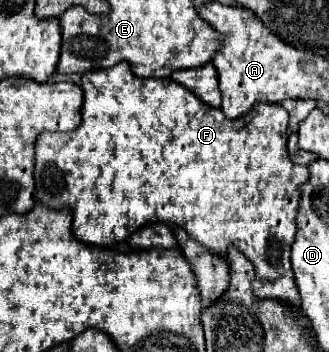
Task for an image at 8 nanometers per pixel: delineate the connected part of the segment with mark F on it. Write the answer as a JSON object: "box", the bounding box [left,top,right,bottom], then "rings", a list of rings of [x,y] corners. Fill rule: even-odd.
{"box":[36,63,310,309],"rings":[[[118,63],[110,69],[100,69],[100,71],[90,71],[82,75],[82,91],[84,91],[84,105],[82,105],[82,125],[70,133],[42,133],[36,141],[36,199],[38,203],[50,207],[50,209],[70,209],[72,211],[72,233],[76,235],[78,241],[94,245],[94,247],[112,247],[116,243],[126,241],[132,233],[142,229],[144,225],[150,223],[168,223],[182,227],[192,239],[202,243],[212,255],[224,257],[230,245],[238,247],[248,261],[252,261],[256,277],[252,281],[252,289],[256,297],[260,299],[280,299],[286,305],[298,307],[300,309],[300,295],[296,283],[294,283],[294,273],[290,265],[290,247],[294,241],[296,233],[296,207],[300,199],[298,187],[310,179],[308,167],[304,165],[294,165],[288,159],[288,111],[282,105],[274,103],[260,103],[252,115],[240,117],[240,119],[226,119],[220,109],[208,107],[206,103],[200,103],[196,95],[192,95],[186,87],[180,87],[180,83],[172,79],[136,79],[128,67],[128,63]]]}

